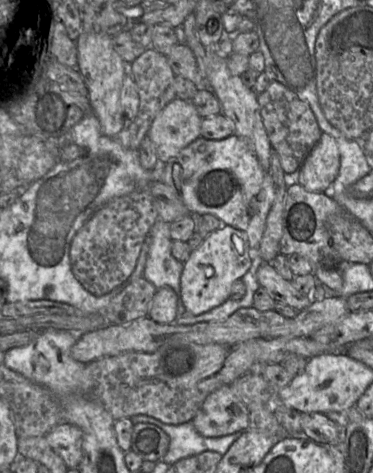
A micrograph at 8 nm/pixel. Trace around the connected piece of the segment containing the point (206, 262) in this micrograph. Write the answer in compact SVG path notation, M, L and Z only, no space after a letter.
M232 226L212 232L204 238L202 244L184 262L180 278L180 293L186 310L193 315L200 315L221 305L230 297L235 281L250 270L252 259L247 235Z

